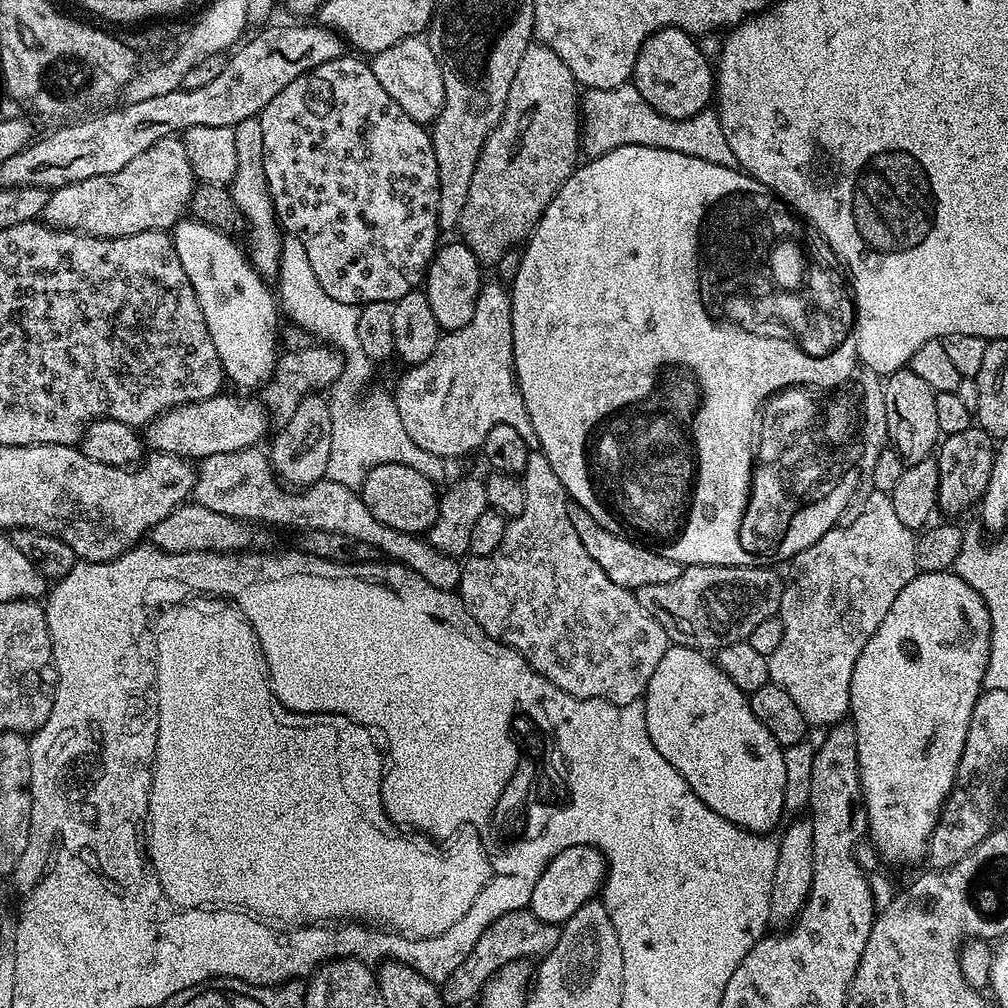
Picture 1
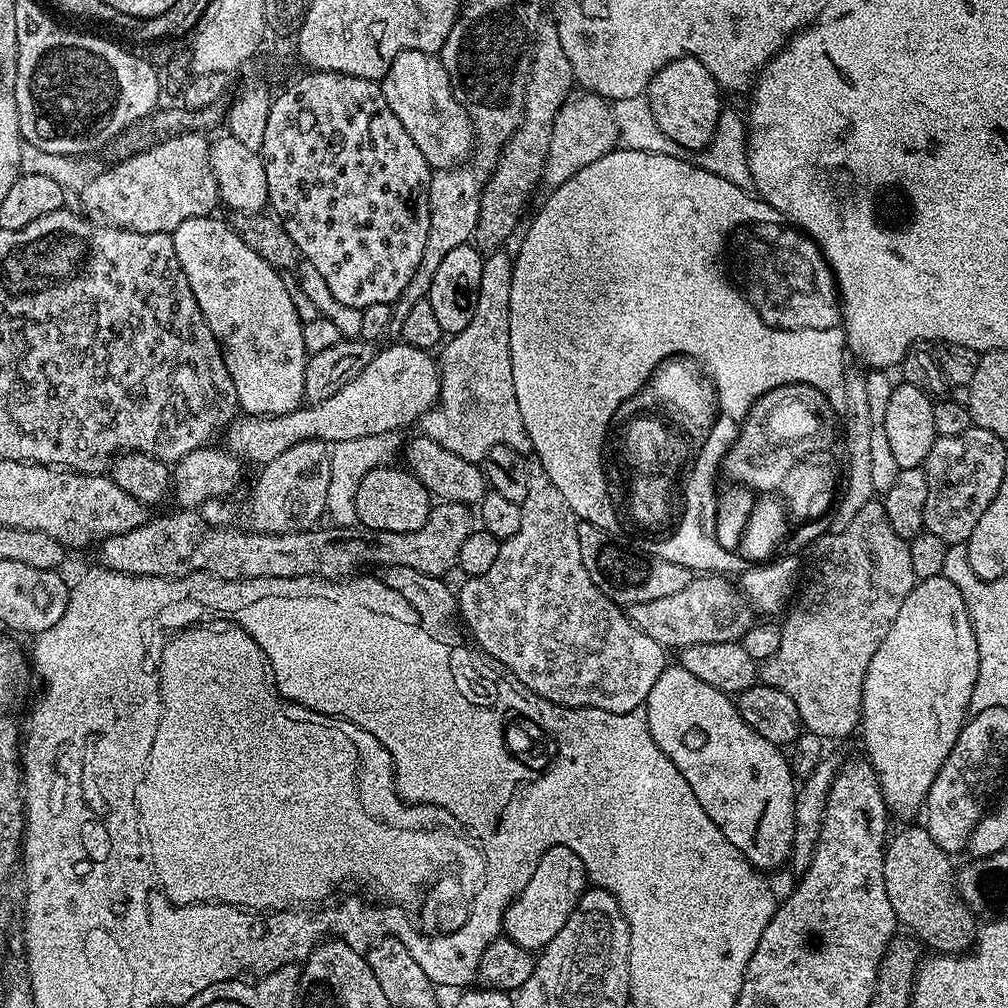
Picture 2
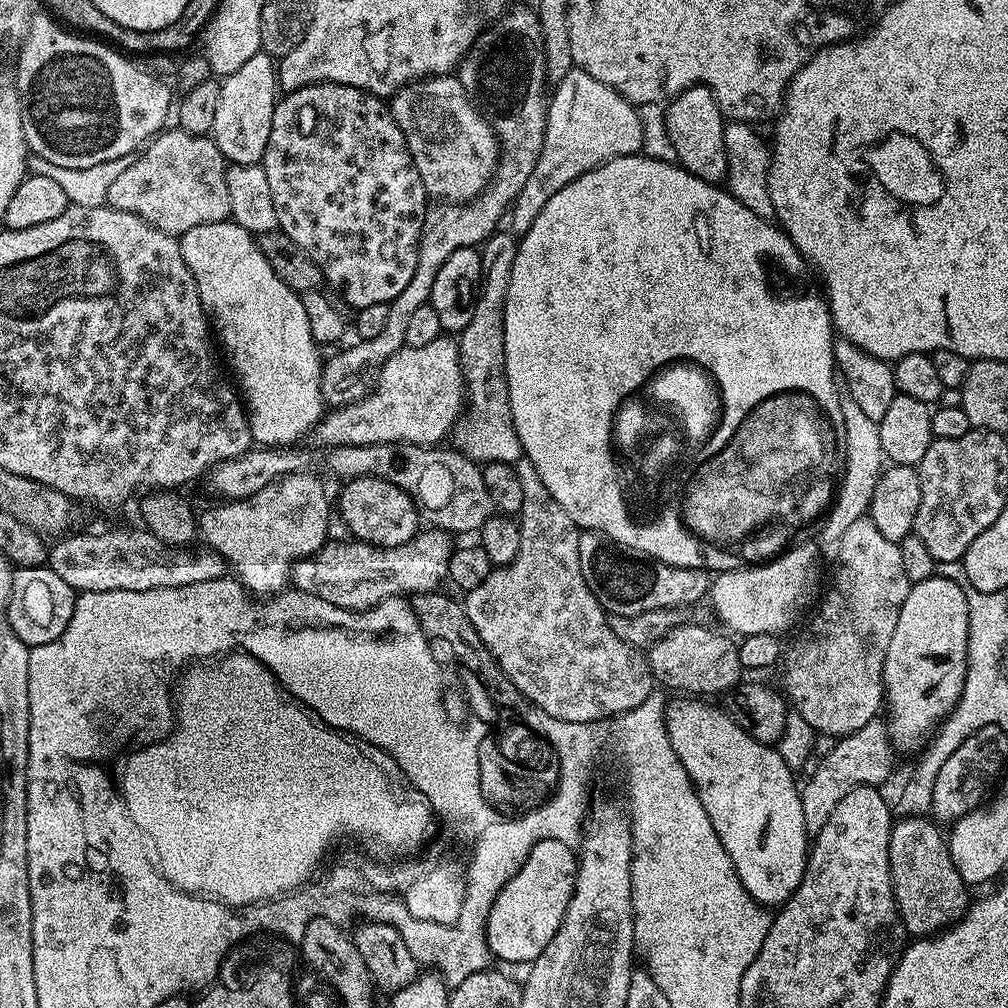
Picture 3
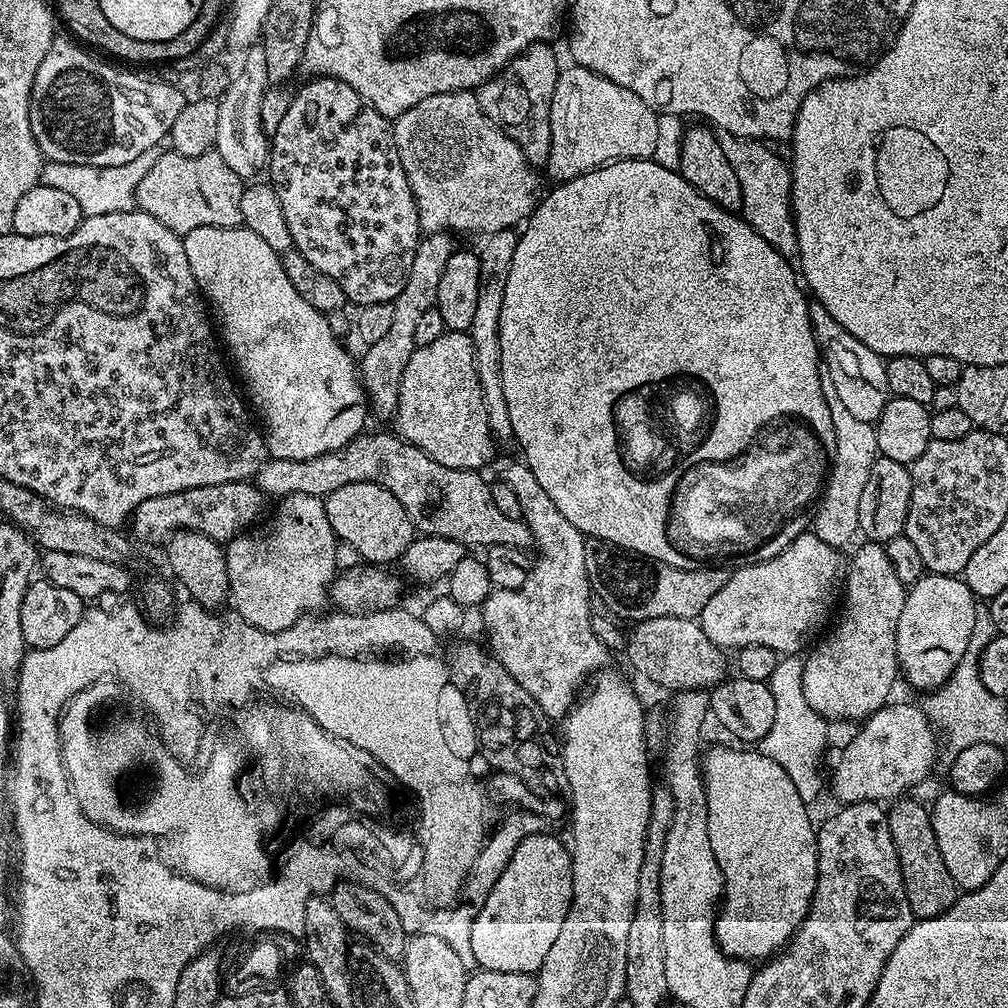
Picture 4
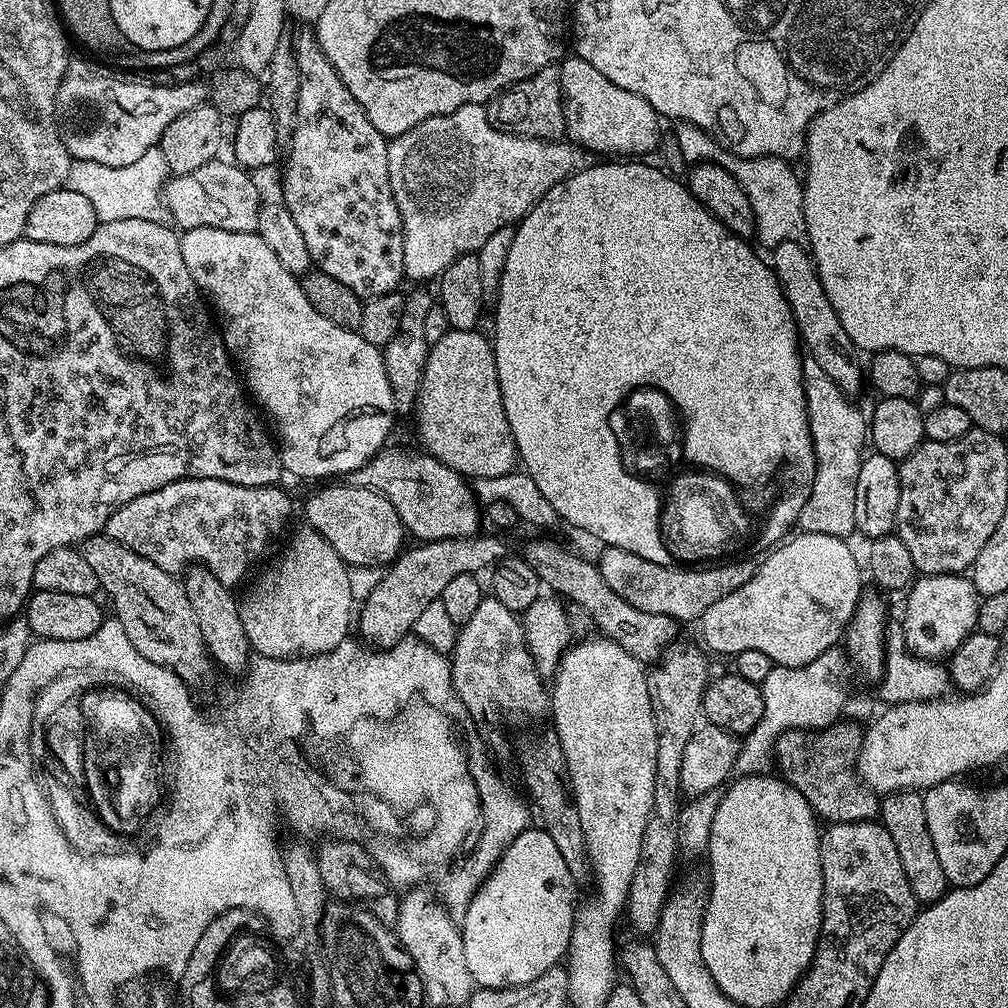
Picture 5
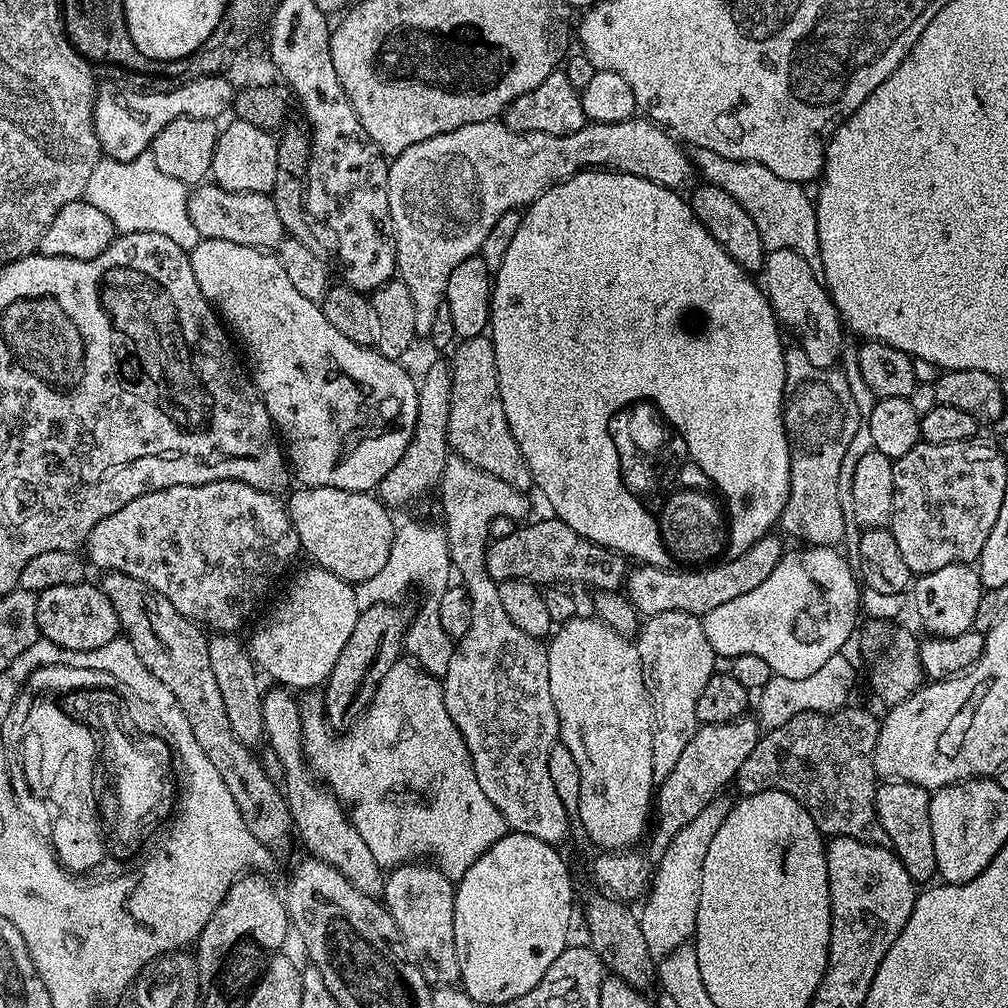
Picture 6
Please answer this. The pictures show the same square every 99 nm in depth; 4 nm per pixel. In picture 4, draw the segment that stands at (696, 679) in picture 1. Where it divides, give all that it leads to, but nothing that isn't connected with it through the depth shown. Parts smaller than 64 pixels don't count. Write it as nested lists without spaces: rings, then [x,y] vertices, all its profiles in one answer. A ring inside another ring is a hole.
[[[736,746],[740,748],[712,748],[708,753],[703,753],[702,756],[702,775],[704,777],[704,793],[706,794],[706,802],[708,803],[708,829],[710,830],[710,846],[714,849],[714,858],[718,858],[718,866],[722,870],[722,878],[724,879],[724,894],[722,897],[722,903],[718,908],[718,915],[716,918],[716,941],[718,946],[724,952],[725,956],[731,956],[734,960],[742,960],[745,962],[763,962],[776,955],[777,952],[783,950],[788,941],[791,940],[792,935],[798,931],[800,924],[806,918],[806,914],[810,910],[812,905],[812,895],[816,892],[816,871],[818,870],[818,862],[816,861],[816,834],[817,829],[812,828],[812,820],[808,817],[809,805],[805,803],[802,798],[799,797],[798,790],[794,788],[794,783],[791,782],[789,774],[780,766],[777,762],[774,762],[772,758],[764,756],[760,750],[749,750],[744,746]]]

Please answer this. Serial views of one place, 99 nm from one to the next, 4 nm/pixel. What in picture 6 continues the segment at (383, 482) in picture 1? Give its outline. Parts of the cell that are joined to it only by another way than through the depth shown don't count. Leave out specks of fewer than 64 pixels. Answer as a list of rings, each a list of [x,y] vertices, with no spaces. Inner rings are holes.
[[[337,488],[297,489],[286,503],[300,547],[312,559],[309,561],[330,570],[330,574],[338,574],[338,578],[353,586],[362,585],[378,574],[386,565],[397,531],[397,525],[392,524],[393,513],[379,495]]]

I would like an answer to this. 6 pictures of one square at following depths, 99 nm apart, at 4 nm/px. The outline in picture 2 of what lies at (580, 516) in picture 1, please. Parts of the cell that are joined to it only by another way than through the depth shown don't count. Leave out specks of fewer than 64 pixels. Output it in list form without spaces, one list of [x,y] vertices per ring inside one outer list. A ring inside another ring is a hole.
[[[580,522],[577,523],[576,529],[578,530],[578,550],[582,550],[582,562],[592,575],[594,586],[598,586],[598,590],[602,590],[602,594],[606,594],[606,598],[610,598],[615,604],[631,606],[638,602],[655,602],[657,598],[678,594],[678,590],[690,586],[690,582],[694,579],[692,569],[686,566],[666,562],[657,556],[648,559],[636,554],[636,557],[632,557],[630,553],[615,548],[612,545],[615,543],[608,533],[598,526]]]

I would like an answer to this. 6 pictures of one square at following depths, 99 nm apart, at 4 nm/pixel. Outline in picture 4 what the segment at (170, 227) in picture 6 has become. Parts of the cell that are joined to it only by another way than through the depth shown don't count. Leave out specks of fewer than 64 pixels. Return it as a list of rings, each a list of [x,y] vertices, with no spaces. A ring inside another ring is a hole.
[[[151,148],[138,154],[134,162],[126,162],[126,166],[110,166],[109,168],[70,162],[48,162],[45,163],[44,172],[40,175],[40,183],[54,186],[54,190],[62,190],[65,194],[72,195],[78,202],[78,206],[82,206],[85,216],[131,212],[136,202],[138,182],[142,182],[146,170],[154,166],[157,155],[157,149]]]

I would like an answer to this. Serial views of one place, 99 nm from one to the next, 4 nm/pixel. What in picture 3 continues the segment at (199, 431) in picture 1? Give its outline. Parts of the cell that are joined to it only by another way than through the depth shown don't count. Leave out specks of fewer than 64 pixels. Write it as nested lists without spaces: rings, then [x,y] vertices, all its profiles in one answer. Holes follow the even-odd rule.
[[[442,334],[434,342],[421,348],[402,347],[380,367],[374,390],[361,400],[344,407],[325,411],[321,421],[312,429],[310,440],[321,450],[342,446],[370,446],[371,444],[423,444],[436,446],[453,435],[466,408],[464,371],[460,365],[460,346],[451,335]]]

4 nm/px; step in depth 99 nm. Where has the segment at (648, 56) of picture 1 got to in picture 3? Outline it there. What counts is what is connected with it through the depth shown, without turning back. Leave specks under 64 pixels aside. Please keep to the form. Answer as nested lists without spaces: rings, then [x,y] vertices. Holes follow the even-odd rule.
[[[696,84],[671,97],[670,103],[664,108],[664,121],[666,134],[670,134],[680,167],[706,182],[720,184],[728,174],[724,141],[726,117],[712,91],[703,84]]]

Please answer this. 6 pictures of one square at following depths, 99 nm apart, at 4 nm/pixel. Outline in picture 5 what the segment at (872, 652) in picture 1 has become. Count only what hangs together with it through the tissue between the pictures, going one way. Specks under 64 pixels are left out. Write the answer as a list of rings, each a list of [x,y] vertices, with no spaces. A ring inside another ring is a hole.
[[[953,574],[950,576],[926,576],[921,575],[907,589],[908,605],[904,608],[904,624],[902,631],[904,633],[904,642],[907,651],[913,656],[921,656],[923,660],[933,662],[943,661],[951,656],[958,646],[971,632],[977,631],[978,628],[978,610],[980,609],[981,597],[976,592],[976,587],[972,585],[971,579],[964,574]]]

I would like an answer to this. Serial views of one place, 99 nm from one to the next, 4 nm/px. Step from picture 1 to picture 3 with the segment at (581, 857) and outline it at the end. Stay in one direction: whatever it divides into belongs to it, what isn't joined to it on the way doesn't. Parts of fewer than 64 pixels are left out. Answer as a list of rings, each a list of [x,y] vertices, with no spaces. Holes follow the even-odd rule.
[[[539,840],[532,847],[526,862],[508,879],[508,884],[502,886],[490,910],[486,926],[488,949],[497,961],[528,966],[542,954],[542,950],[546,950],[546,946],[550,946],[550,938],[558,934],[558,926],[562,926],[566,906],[570,906],[574,894],[577,863],[573,845],[566,842]]]

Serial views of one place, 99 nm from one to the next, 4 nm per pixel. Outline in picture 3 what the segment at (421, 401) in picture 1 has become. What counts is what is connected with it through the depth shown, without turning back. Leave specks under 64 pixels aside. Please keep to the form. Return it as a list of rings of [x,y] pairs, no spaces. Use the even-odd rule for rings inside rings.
[[[497,230],[484,241],[479,249],[483,272],[474,318],[470,318],[470,326],[466,326],[458,336],[460,365],[464,371],[466,389],[466,411],[454,429],[454,448],[466,459],[475,460],[481,465],[494,462],[515,465],[524,455],[522,442],[518,442],[518,430],[514,430],[514,418],[510,414],[504,357],[504,311],[517,243],[517,237],[508,230]]]

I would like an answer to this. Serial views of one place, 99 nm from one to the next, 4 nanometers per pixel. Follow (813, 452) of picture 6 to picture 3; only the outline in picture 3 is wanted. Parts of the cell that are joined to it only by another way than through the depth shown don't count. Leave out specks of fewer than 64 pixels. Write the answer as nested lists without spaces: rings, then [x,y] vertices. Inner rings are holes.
[[[846,403],[845,420],[848,422],[848,438],[844,442],[846,450],[844,472],[840,476],[836,499],[832,501],[832,508],[828,511],[824,523],[820,525],[818,533],[819,539],[824,539],[828,546],[836,545],[851,524],[865,519],[870,502],[874,498],[874,486],[878,486],[878,478],[886,464],[879,429],[873,423],[859,422],[860,419],[860,409]]]

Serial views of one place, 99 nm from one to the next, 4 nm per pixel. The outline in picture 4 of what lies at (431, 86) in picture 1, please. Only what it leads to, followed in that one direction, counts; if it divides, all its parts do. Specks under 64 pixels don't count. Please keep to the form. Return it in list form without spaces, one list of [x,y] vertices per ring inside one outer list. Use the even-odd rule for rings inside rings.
[[[472,90],[434,94],[430,98],[422,98],[422,102],[418,102],[418,106],[414,106],[410,110],[403,112],[400,116],[395,117],[392,124],[392,143],[396,146],[396,153],[402,162],[402,170],[410,182],[410,190],[414,194],[416,205],[418,206],[420,226],[425,233],[431,234],[433,232],[443,232],[457,228],[460,232],[491,234],[493,232],[501,232],[503,228],[516,228],[517,225],[527,221],[528,217],[531,216],[532,209],[538,203],[536,191],[540,188],[539,182],[536,181],[537,169],[528,163],[528,159],[524,157],[524,151],[508,137],[507,131],[503,127],[495,128],[492,124],[495,124],[493,117],[488,116],[481,110],[480,103],[476,101],[476,92]]]

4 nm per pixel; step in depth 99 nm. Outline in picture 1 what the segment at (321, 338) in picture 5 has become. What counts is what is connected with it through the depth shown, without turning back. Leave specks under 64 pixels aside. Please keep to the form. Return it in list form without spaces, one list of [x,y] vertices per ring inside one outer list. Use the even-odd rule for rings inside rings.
[[[181,218],[170,235],[178,262],[194,286],[225,377],[240,388],[259,389],[272,378],[278,359],[278,300],[273,289],[268,289],[269,283],[255,272],[245,249],[239,248],[229,233],[214,230],[202,220]]]

